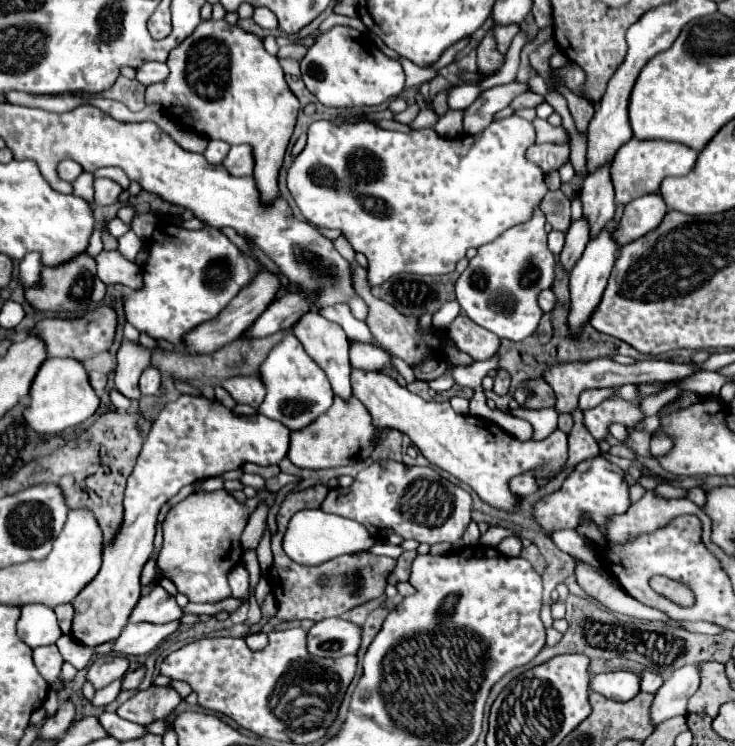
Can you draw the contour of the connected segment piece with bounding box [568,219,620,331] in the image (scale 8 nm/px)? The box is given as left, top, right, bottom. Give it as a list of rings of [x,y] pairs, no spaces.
[[[610,219],[610,223],[596,235],[596,237],[590,237],[582,257],[576,261],[572,273],[570,273],[570,297],[572,297],[572,313],[568,317],[570,321],[570,327],[574,331],[578,331],[578,325],[584,325],[588,319],[590,319],[590,313],[594,311],[594,305],[602,299],[602,289],[606,287],[606,281],[610,277],[610,271],[614,267],[614,261],[616,261],[616,255],[618,255],[618,241],[614,239],[614,231],[618,227],[618,221],[616,219]]]

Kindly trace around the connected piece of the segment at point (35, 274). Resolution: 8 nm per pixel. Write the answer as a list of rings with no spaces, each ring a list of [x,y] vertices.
[[[28,253],[18,263],[18,281],[20,281],[24,291],[30,289],[30,287],[38,287],[40,285],[40,269],[42,269],[40,253]]]

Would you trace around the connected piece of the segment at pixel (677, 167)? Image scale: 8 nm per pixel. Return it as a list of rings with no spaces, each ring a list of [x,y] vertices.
[[[632,137],[628,143],[624,143],[612,161],[612,183],[616,189],[616,203],[630,203],[642,195],[656,193],[660,189],[660,183],[664,177],[670,175],[686,175],[698,159],[698,151],[672,143],[672,141],[658,141],[658,139],[636,139]]]

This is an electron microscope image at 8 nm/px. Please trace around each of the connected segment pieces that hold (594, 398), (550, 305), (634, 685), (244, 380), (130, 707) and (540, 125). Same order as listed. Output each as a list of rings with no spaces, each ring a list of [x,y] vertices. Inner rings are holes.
[[[604,387],[604,389],[586,389],[580,393],[580,409],[590,409],[598,403],[602,403],[604,399],[612,397],[616,393],[616,387]]]
[[[542,291],[540,297],[538,297],[538,303],[540,303],[540,307],[542,307],[544,313],[550,313],[556,307],[556,297],[554,297],[552,291]]]
[[[610,671],[594,675],[590,687],[614,701],[630,701],[640,691],[640,677],[632,671]]]
[[[238,375],[238,377],[230,377],[222,383],[222,387],[238,401],[238,403],[246,403],[252,407],[260,407],[260,403],[264,401],[266,389],[264,383],[260,381],[258,375]]]
[[[150,687],[138,691],[124,705],[118,707],[118,715],[138,725],[150,725],[160,719],[168,719],[180,705],[182,697],[172,687]]]
[[[534,119],[536,143],[550,143],[550,141],[570,141],[568,133],[562,127],[552,127],[547,120]]]

